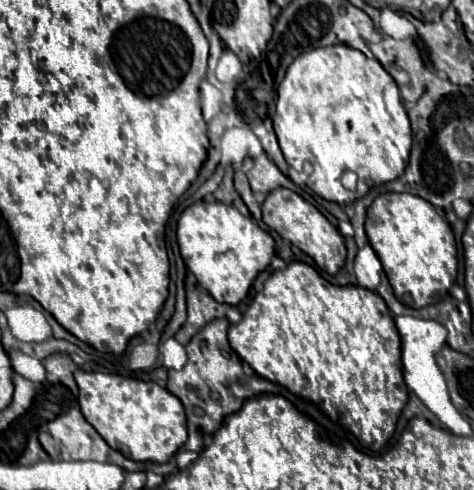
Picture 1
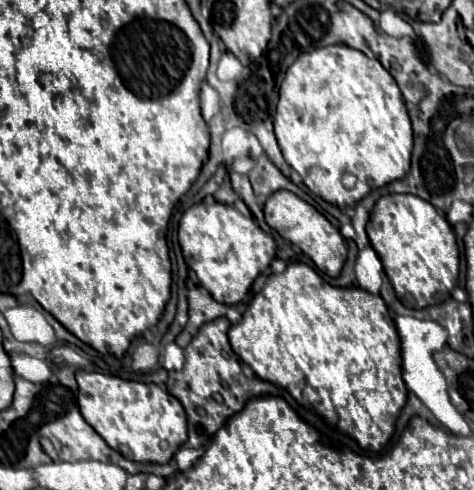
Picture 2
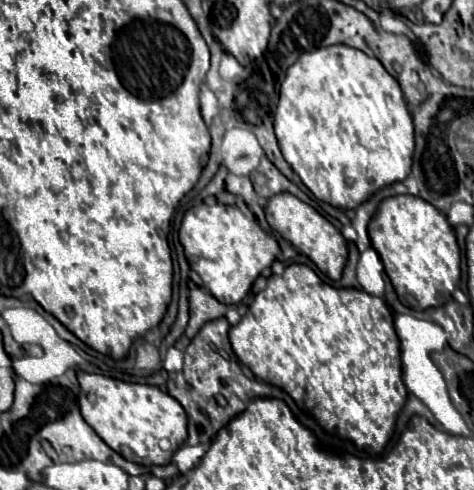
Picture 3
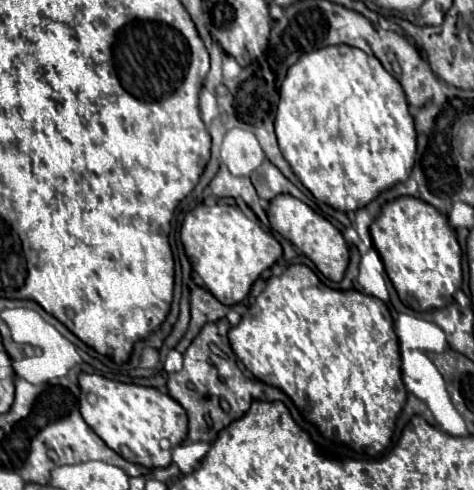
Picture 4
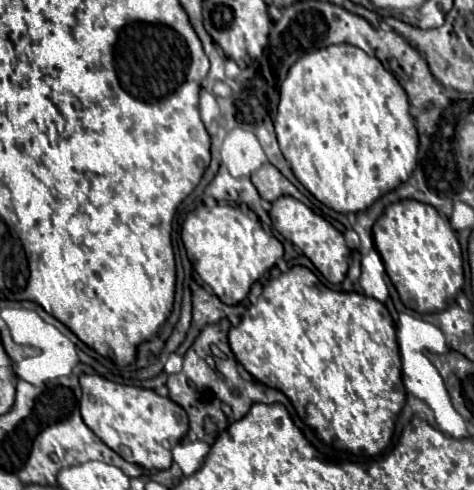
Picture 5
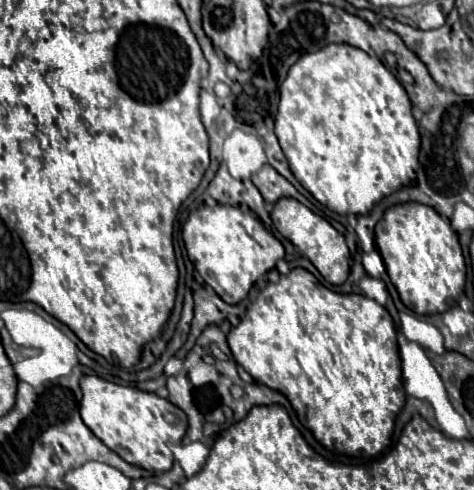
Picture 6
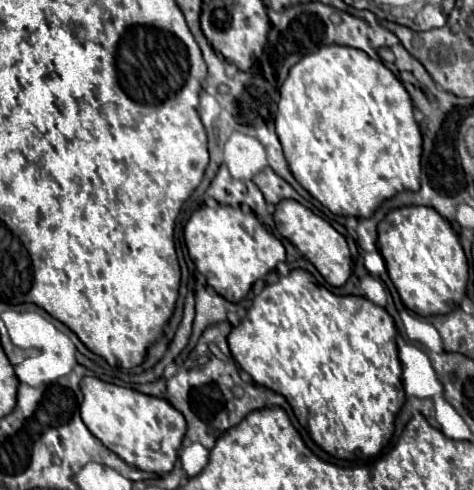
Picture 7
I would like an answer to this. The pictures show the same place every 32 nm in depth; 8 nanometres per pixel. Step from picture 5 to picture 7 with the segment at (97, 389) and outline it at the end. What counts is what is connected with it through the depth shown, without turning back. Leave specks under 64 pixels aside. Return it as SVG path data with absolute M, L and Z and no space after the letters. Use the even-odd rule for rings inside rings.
M84 376L80 382L84 400L79 411L86 428L126 464L146 472L168 474L176 462L176 448L182 446L186 420L168 400L146 396L138 390L104 382L96 376Z

